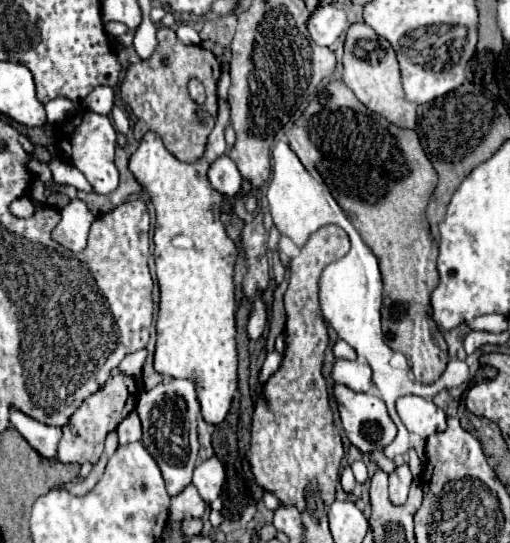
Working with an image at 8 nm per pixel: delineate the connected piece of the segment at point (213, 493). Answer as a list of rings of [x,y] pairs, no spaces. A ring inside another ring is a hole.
[[[212,456],[212,458],[204,460],[200,466],[196,466],[192,484],[198,488],[200,496],[206,502],[212,502],[212,500],[216,500],[220,496],[224,480],[226,480],[224,466],[216,456]]]

